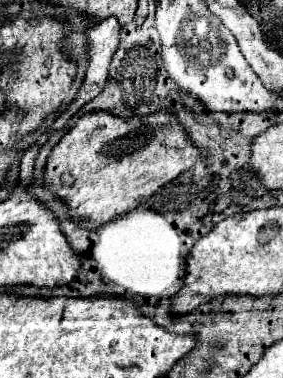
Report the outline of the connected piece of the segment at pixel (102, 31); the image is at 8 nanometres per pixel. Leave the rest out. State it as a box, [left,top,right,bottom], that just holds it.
[78,17,122,99]

